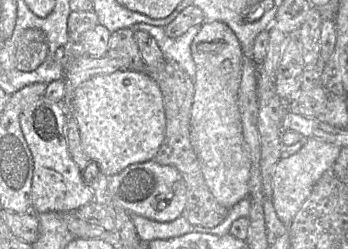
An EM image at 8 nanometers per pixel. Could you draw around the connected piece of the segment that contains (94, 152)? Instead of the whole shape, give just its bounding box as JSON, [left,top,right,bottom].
[72,69,165,177]

